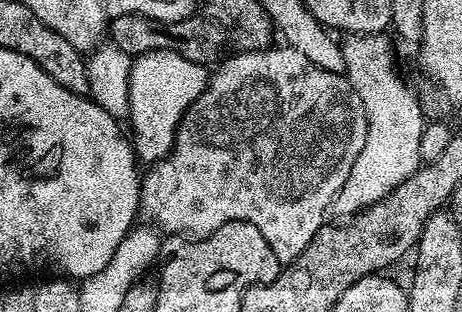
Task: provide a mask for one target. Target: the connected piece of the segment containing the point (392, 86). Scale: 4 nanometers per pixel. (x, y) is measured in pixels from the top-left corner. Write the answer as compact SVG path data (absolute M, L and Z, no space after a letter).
M351 34L341 44L346 78L353 90L357 90L361 106L365 106L367 133L365 146L361 146L361 154L357 154L357 162L353 162L349 178L345 178L345 186L341 186L335 195L333 212L339 218L350 218L383 200L421 166L419 151L425 127L423 108L399 77L391 44L385 37L383 34Z

